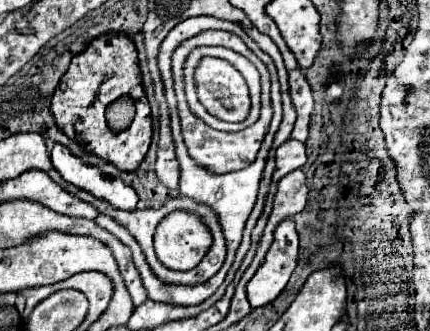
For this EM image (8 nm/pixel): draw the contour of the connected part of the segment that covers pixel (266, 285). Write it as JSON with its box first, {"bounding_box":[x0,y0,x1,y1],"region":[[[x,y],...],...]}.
{"bounding_box":[247,219,299,307],"region":[[[285,219],[275,229],[275,239],[267,251],[263,265],[247,283],[247,299],[251,307],[263,307],[277,299],[297,265],[297,247],[299,239],[295,223],[291,219]]]}

